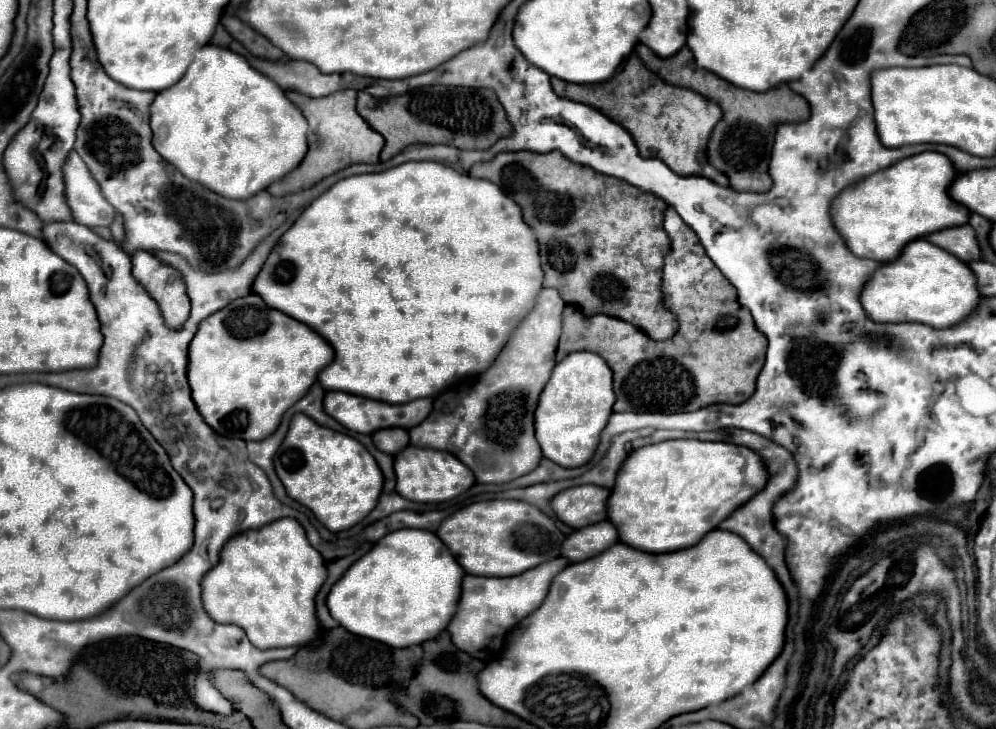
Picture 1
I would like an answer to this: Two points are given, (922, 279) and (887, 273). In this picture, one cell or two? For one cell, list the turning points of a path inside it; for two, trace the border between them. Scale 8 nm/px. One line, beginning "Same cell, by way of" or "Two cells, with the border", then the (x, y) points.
Same cell, by way of (905, 271)

